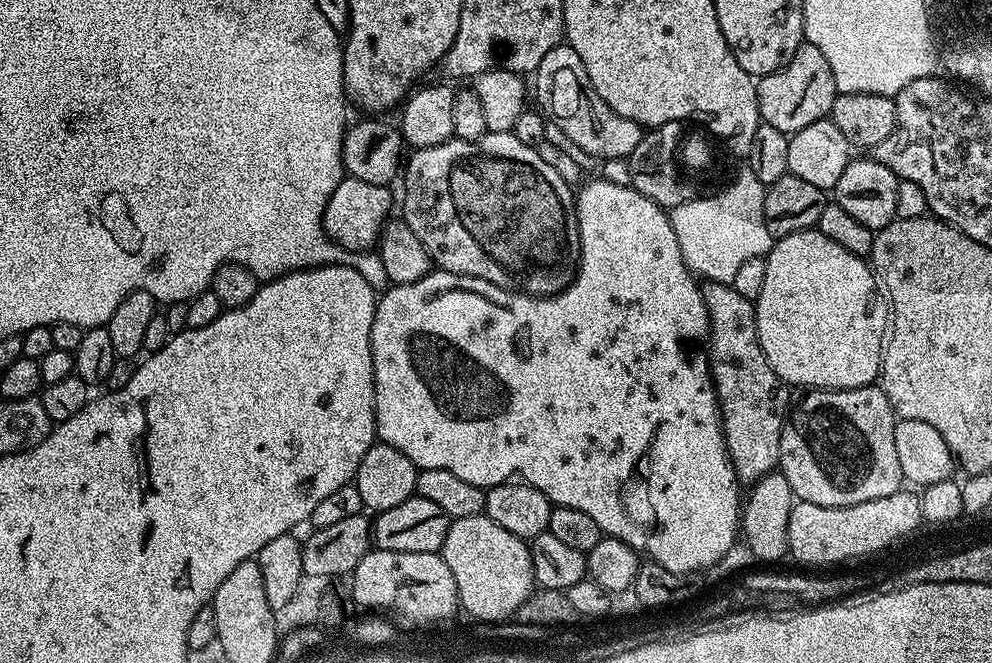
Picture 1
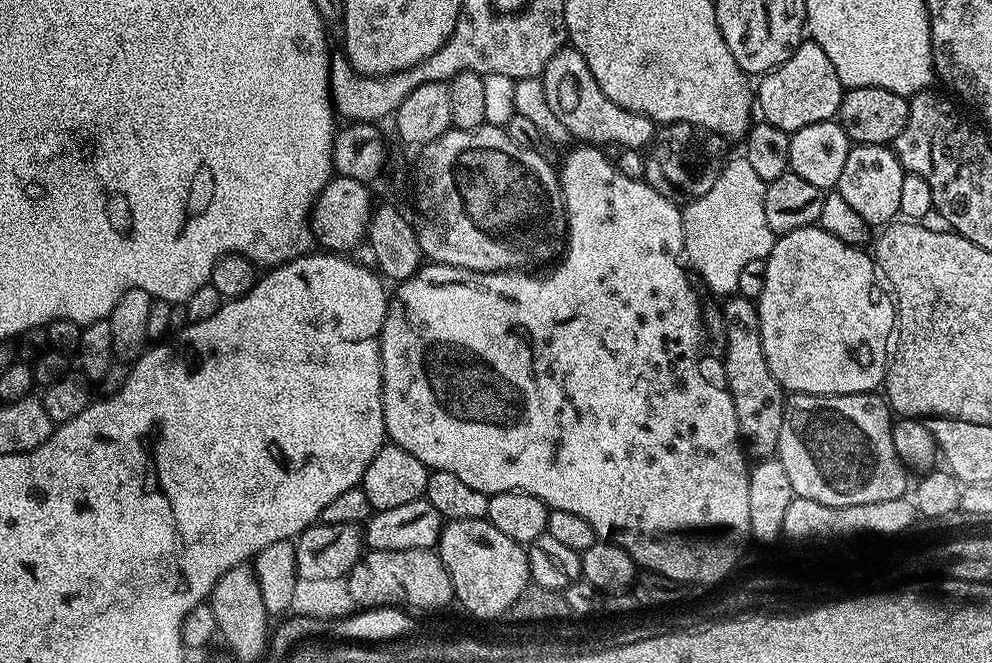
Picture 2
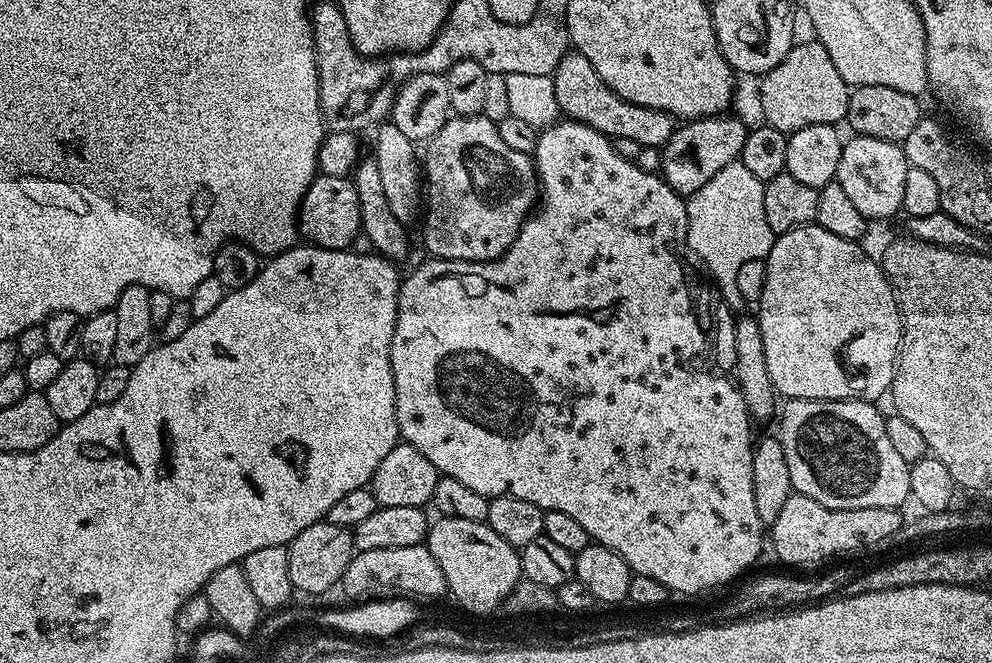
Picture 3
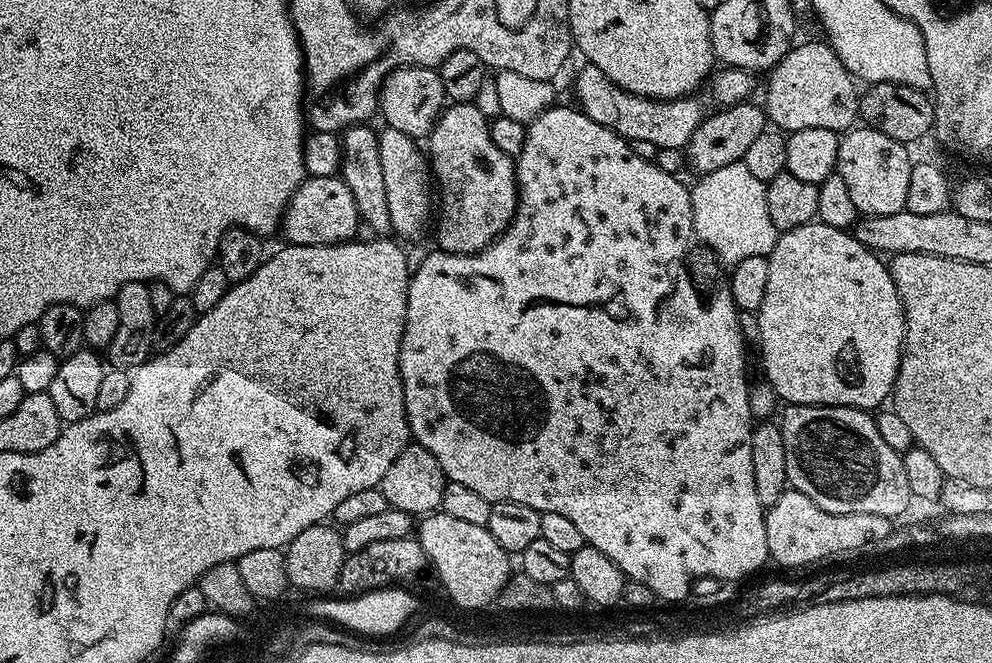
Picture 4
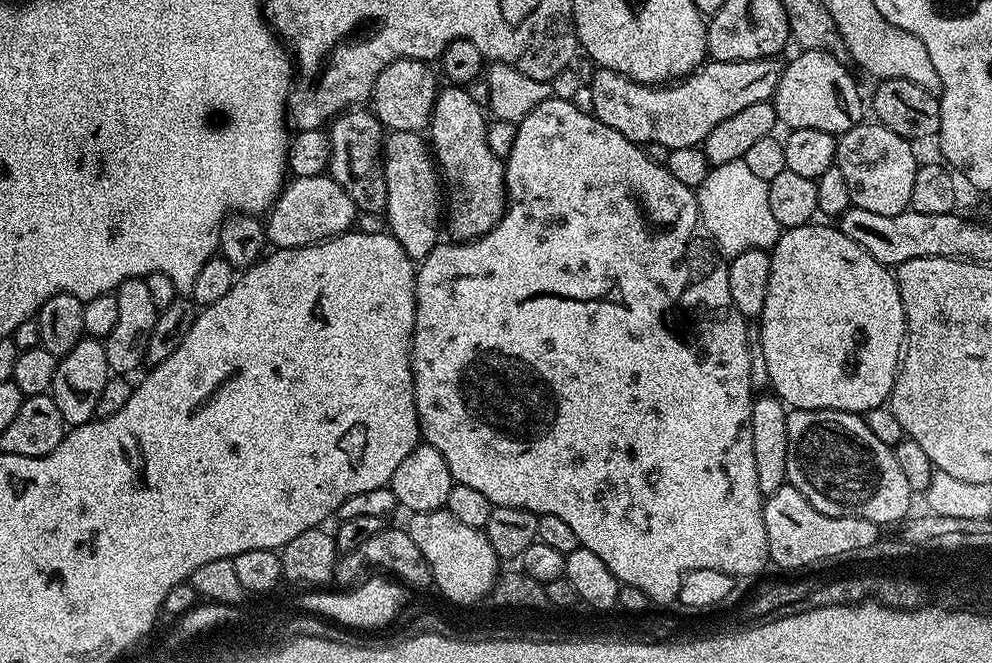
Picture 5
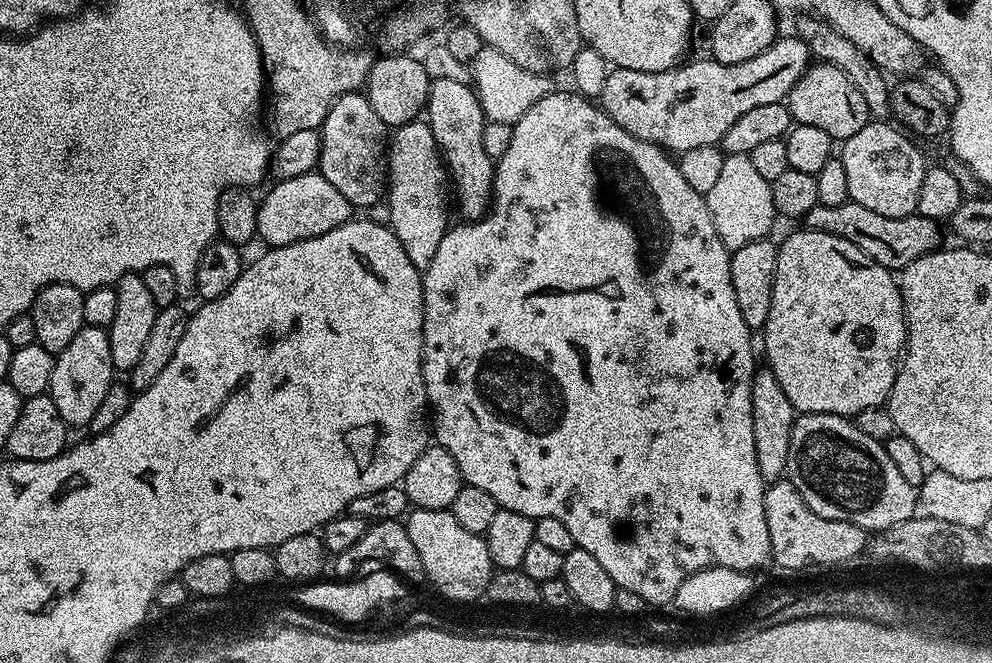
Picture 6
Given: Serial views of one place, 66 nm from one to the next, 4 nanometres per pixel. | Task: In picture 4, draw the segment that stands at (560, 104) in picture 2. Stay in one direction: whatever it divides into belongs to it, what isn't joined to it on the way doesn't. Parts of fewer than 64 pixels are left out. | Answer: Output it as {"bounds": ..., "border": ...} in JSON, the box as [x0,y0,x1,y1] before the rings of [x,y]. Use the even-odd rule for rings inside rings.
{"bounds":[576,63,706,148],"border":[[[590,63],[576,76],[576,100],[580,111],[585,112],[598,126],[614,130],[626,141],[653,144],[656,148],[680,148],[687,145],[690,134],[704,121],[706,109],[696,101],[695,95],[681,96],[679,100],[651,100],[622,90],[598,66]]]}

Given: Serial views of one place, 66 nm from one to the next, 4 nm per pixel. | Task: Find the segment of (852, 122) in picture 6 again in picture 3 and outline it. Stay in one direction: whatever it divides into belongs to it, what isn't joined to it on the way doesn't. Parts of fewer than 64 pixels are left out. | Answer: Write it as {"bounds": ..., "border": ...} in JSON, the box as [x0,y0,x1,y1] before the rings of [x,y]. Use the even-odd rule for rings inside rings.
{"bounds":[760,38,850,134],"border":[[[809,38],[805,44],[801,42],[793,43],[792,49],[774,66],[770,71],[763,73],[760,84],[760,108],[764,111],[763,119],[772,127],[782,130],[786,134],[791,134],[802,130],[802,126],[818,126],[819,124],[839,125],[848,114],[848,93],[850,86],[838,74],[830,54],[826,54],[826,46],[822,46],[819,40]]]}

